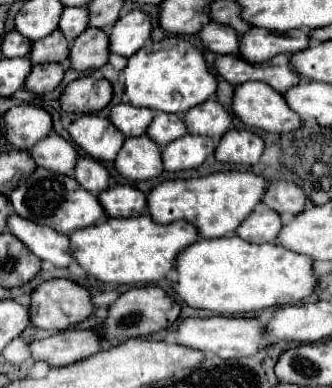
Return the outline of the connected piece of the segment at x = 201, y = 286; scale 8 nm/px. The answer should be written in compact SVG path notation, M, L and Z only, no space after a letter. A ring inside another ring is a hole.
M236 235L216 241L198 239L178 253L174 269L178 277L172 287L180 301L192 309L206 309L218 315L244 315L268 307L298 303L306 299L316 285L310 257L272 243L252 245Z

